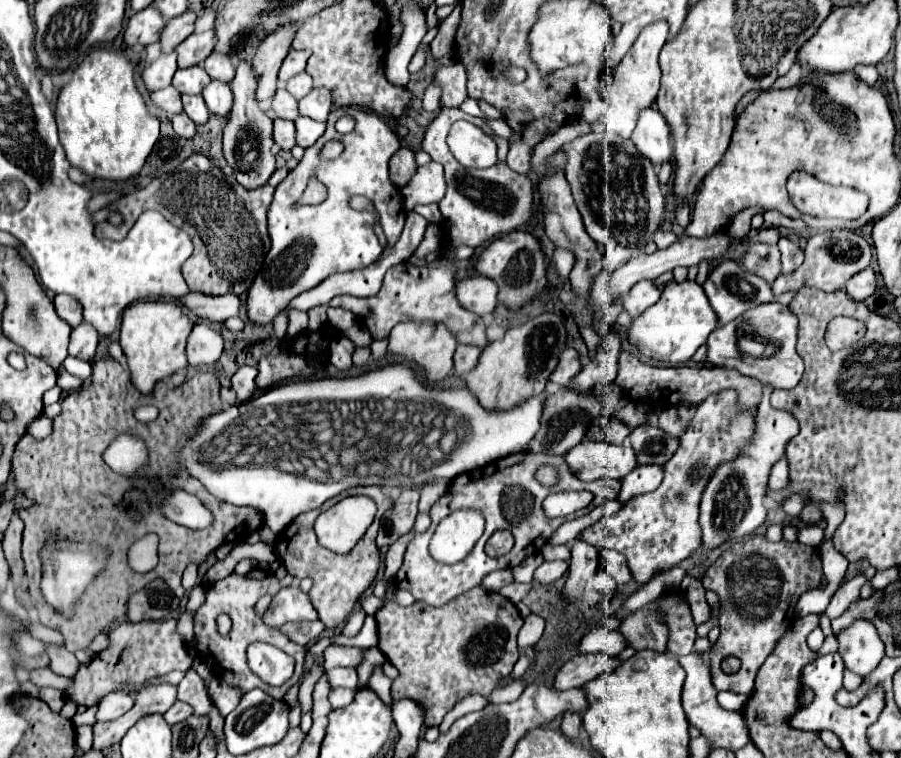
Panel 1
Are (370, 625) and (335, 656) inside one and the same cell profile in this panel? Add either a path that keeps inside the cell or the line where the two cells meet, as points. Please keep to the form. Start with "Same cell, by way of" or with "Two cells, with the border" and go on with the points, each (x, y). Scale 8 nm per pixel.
Two cells, with the border (332, 644), (336, 646), (358, 647), (363, 651)

